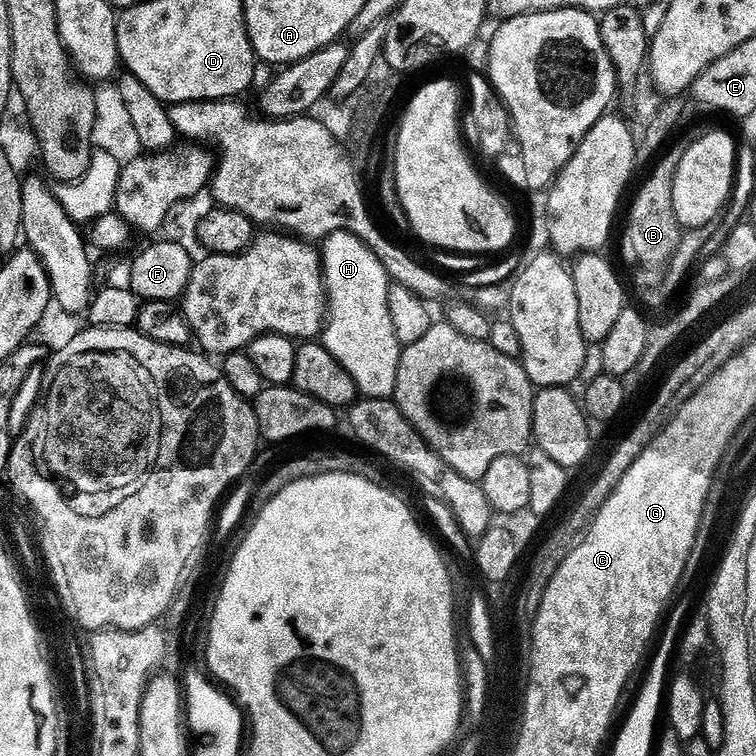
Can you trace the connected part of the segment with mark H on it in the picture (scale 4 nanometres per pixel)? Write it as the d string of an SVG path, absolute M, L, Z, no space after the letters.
M335 232L330 234L322 244L322 259L324 261L324 287L328 290L328 318L322 333L326 347L350 370L357 389L365 397L383 400L391 397L396 390L396 375L400 365L402 345L392 332L391 320L388 317L388 290L390 281L388 272L378 262L375 254L352 235L351 232Z

